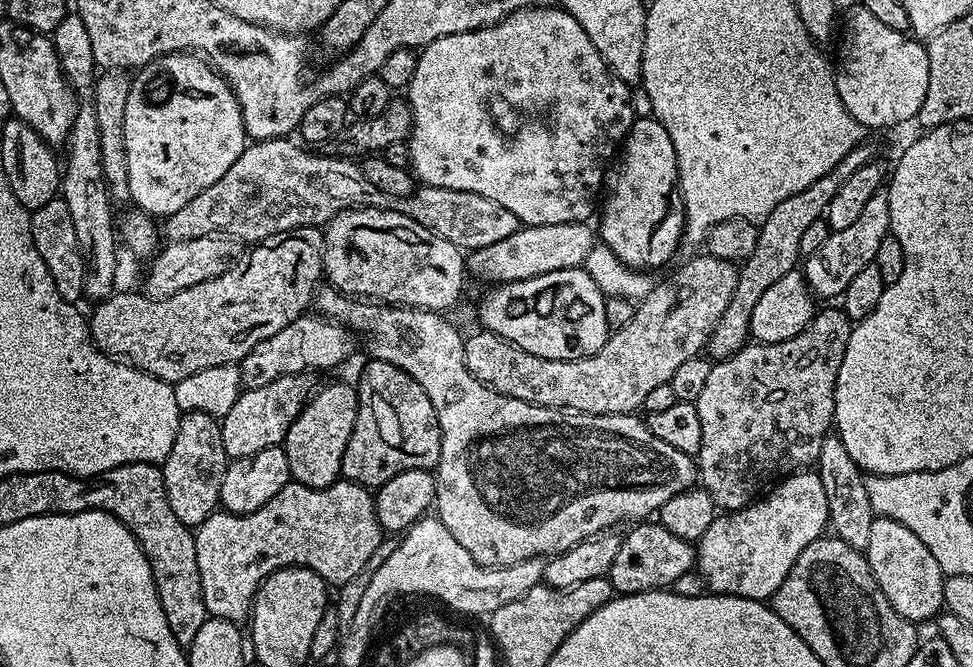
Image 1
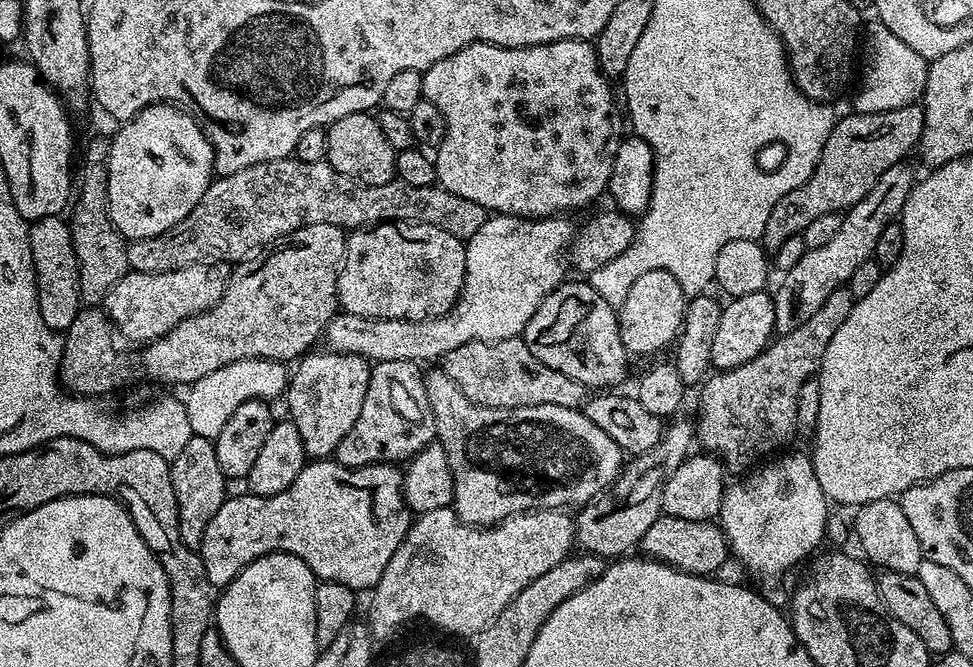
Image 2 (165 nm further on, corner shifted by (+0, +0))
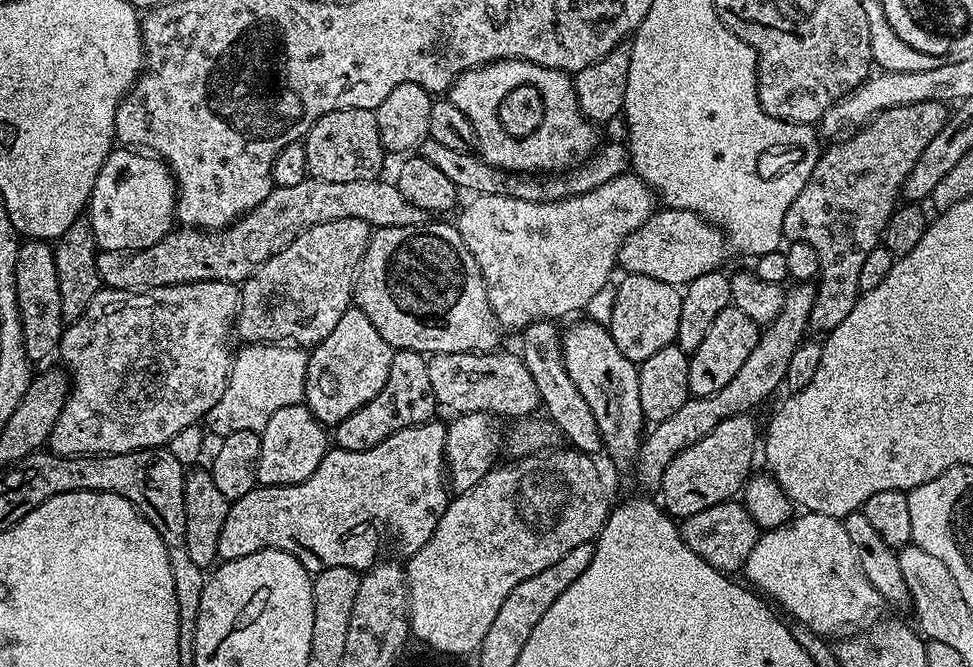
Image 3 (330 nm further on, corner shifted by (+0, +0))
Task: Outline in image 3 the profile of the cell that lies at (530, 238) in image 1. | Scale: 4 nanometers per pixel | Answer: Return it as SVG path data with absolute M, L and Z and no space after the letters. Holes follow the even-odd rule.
M661 207L652 213L638 230L634 230L622 242L617 265L628 274L645 275L658 282L686 286L701 274L710 274L721 267L720 264L730 253L730 245L724 231L703 220L690 210Z

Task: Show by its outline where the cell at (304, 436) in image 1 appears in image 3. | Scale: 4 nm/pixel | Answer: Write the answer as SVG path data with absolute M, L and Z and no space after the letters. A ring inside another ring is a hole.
M348 308L338 326L334 326L334 330L330 330L330 334L326 334L326 338L308 352L304 403L316 421L325 426L335 426L342 422L342 418L350 418L354 410L366 406L366 402L386 386L393 351L386 338L374 330L374 322L370 322L360 308Z

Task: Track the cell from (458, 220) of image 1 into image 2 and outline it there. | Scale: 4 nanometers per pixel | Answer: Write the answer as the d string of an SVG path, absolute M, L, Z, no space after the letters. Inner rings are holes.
M295 158L271 160L258 166L246 166L246 170L238 170L238 174L217 175L209 184L206 194L202 194L198 206L194 206L194 210L190 210L182 222L154 238L142 238L129 243L128 266L131 271L142 274L166 274L166 270L182 270L182 266L194 266L203 260L239 262L308 224L329 224L345 230L389 222L429 224L467 242L474 234L478 234L478 230L482 230L489 215L488 209L478 206L478 202L470 202L470 198L458 198L458 194L439 186L410 186L398 179L382 186L366 186L346 174L338 174L338 170L334 170L327 159L318 162L302 162Z

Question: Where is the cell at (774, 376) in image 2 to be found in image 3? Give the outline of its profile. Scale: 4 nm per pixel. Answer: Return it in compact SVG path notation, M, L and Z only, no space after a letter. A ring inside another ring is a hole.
M914 102L910 106L887 108L886 111L878 113L869 123L857 128L855 132L829 143L832 145L829 148L827 145L821 151L820 159L817 160L814 170L808 176L802 194L798 194L798 198L794 198L794 202L790 202L790 210L786 210L786 222L784 223L784 234L789 241L801 240L802 242L806 242L810 246L814 246L814 250L818 250L818 254L820 255L820 274L815 281L816 297L814 298L814 310L810 310L810 322L808 323L809 329L813 333L820 332L816 334L827 334L833 332L849 316L850 310L854 310L858 295L858 273L862 270L863 264L866 263L866 254L870 254L870 250L874 250L881 243L886 222L901 199L904 179L910 174L910 170L914 170L914 166L918 162L922 150L926 150L926 146L930 143L930 138L934 138L934 134L938 134L938 130L944 128L949 115L949 109L938 102Z

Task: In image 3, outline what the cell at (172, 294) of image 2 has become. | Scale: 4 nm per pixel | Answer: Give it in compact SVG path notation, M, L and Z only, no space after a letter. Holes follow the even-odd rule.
M199 280L189 284L167 284L151 288L145 292L127 292L101 287L100 291L90 298L90 306L82 310L80 317L71 321L60 336L58 349L59 363L63 365L70 377L68 397L62 406L62 414L58 414L58 422L54 422L54 430L48 436L47 447L58 456L109 456L110 454L126 454L137 452L143 448L162 448L178 434L178 430L186 430L186 426L200 424L207 417L212 404L222 398L222 390L226 390L228 375L232 369L234 348L227 344L228 335L233 335L236 327L236 315L240 309L240 284L231 284L225 280Z

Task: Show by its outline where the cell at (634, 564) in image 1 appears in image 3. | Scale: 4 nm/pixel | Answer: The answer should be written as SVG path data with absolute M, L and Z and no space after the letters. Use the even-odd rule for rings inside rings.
M736 498L718 506L710 506L710 510L698 510L698 514L683 517L679 530L686 546L690 546L690 550L694 550L698 558L725 574L736 574L743 569L746 558L750 558L750 550L754 550L754 542L761 533L752 515Z

